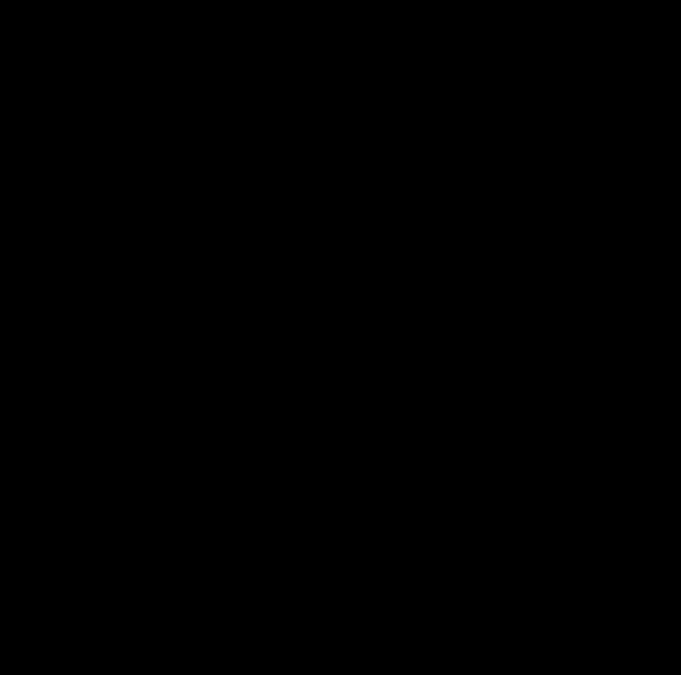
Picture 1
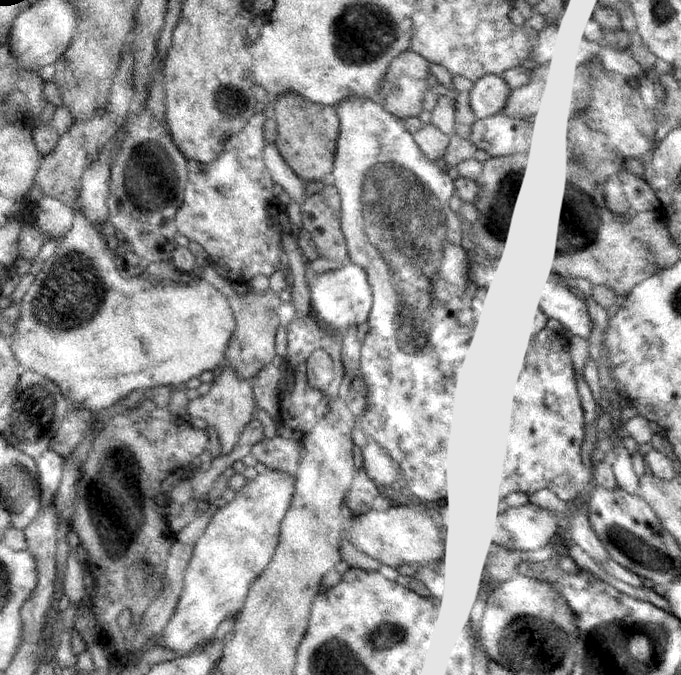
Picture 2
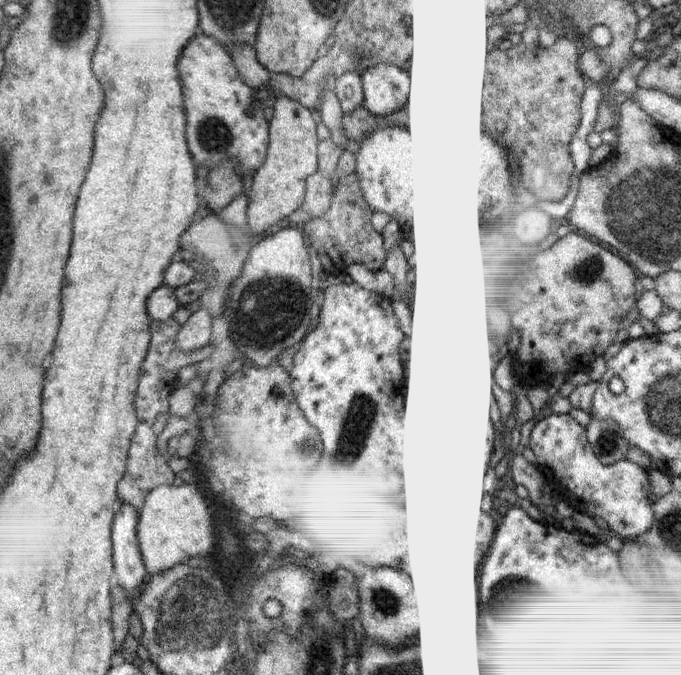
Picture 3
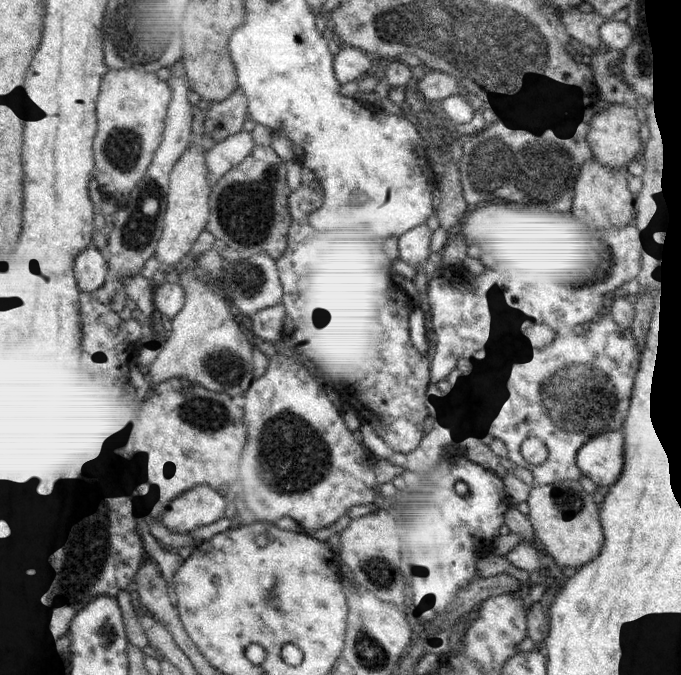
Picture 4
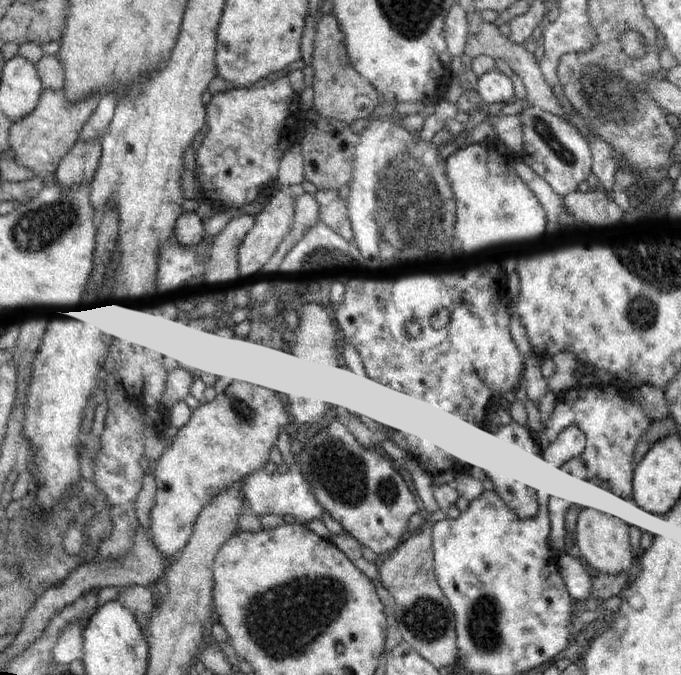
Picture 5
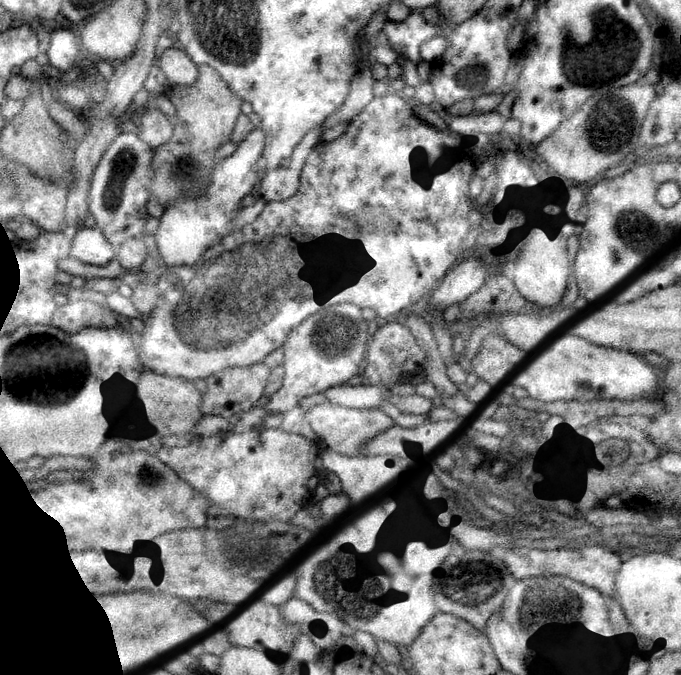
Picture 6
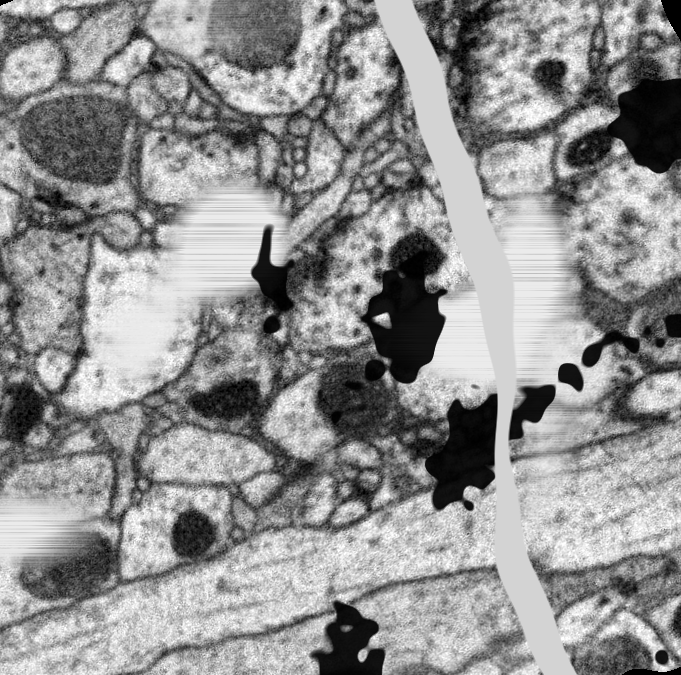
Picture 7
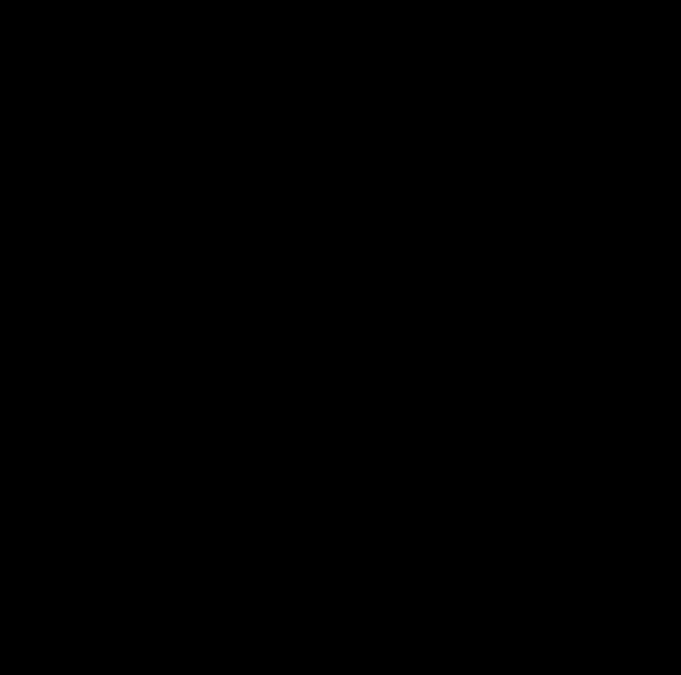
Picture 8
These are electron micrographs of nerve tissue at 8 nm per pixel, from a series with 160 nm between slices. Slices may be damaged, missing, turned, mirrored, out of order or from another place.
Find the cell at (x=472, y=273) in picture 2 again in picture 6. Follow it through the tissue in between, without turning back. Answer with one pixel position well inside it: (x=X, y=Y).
(x=282, y=20)

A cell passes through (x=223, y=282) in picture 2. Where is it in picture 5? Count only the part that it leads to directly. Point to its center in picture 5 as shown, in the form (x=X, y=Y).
(x=259, y=245)

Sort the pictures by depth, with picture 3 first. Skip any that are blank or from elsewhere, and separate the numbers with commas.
3, 7, 4, 5, 6, 2

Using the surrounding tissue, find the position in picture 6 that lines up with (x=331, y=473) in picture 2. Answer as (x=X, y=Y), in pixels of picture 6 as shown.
(x=489, y=315)

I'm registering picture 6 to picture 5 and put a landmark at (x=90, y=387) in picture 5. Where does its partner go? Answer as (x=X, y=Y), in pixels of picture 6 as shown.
(x=509, y=480)

